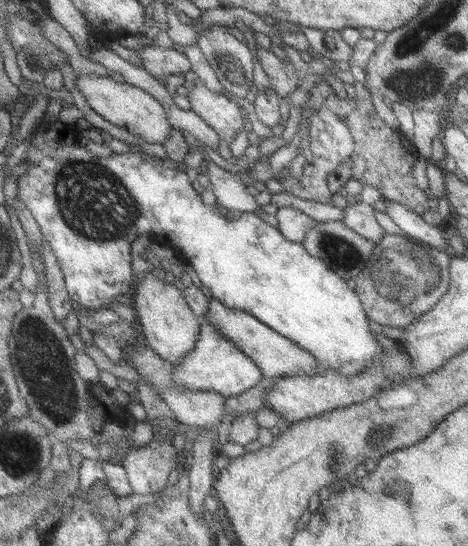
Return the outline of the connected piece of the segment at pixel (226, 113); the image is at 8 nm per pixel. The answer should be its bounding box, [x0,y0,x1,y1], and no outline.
[184,70,245,143]

